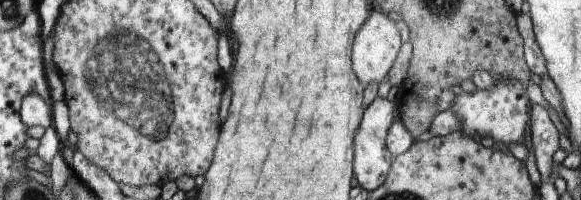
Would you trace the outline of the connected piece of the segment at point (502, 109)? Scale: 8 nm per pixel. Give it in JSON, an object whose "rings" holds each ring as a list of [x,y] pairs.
{"rings":[[[505,78],[489,90],[476,89],[473,93],[461,92],[456,94],[451,110],[458,115],[464,125],[463,133],[477,139],[490,137],[495,142],[495,146],[501,148],[508,147],[511,143],[522,143],[527,131],[527,93],[516,80]]]}

